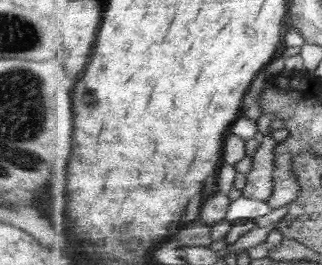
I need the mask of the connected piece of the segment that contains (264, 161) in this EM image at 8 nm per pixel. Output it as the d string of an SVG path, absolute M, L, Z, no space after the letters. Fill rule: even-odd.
M263 116L257 122L259 126L267 126L268 131L259 140L259 146L252 155L253 169L247 175L247 186L242 190L242 196L245 198L267 201L273 196L274 188L276 187L276 183L273 182L275 148L277 148L277 143L279 142L267 135L268 132L271 132L269 124L271 124L272 120L271 116Z

